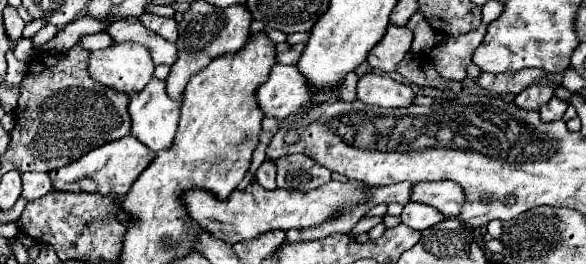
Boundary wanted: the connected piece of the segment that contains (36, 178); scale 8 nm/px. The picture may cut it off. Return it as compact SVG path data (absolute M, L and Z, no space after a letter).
M25 172L23 174L23 192L21 198L25 198L27 202L33 202L45 194L49 194L53 190L49 176L43 172Z

